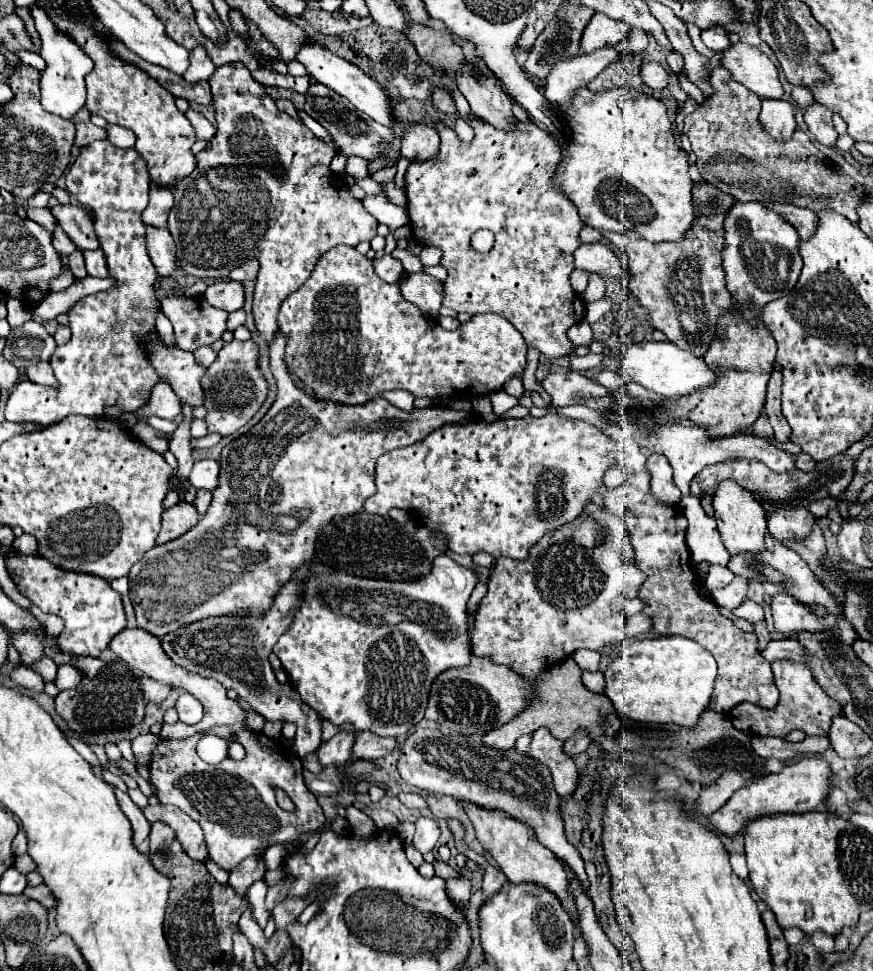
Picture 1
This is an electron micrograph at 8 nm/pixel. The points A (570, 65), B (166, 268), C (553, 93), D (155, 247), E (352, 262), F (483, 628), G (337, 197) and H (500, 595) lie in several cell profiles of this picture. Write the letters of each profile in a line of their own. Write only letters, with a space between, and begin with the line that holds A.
A C
B D
E
F H
G

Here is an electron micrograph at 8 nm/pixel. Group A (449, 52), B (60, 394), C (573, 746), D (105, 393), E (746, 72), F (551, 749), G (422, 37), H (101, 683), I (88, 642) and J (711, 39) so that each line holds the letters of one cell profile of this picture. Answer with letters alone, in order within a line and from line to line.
A G
B D
C
E
F
H
I
J

